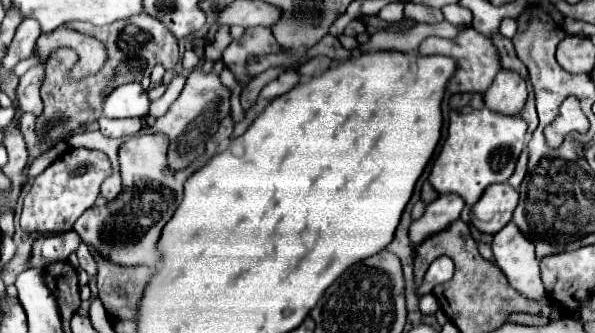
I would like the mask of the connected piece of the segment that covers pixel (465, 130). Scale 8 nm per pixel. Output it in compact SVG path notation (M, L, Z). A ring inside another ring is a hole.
M462 107L450 111L448 137L432 163L428 181L440 195L456 193L472 207L478 203L488 185L508 181L522 149L526 147L526 127L528 125L520 115L500 115L486 107Z

